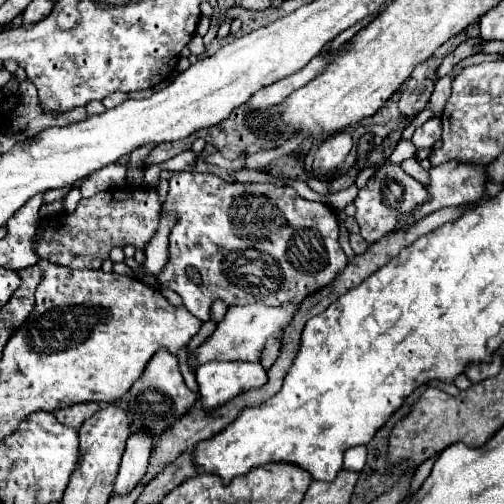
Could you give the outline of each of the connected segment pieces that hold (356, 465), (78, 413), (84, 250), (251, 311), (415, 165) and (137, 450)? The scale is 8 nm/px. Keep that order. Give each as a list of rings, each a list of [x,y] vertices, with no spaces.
[[[357,446],[357,448],[349,448],[345,452],[345,462],[343,462],[343,468],[345,470],[355,470],[355,472],[361,472],[363,466],[365,466],[365,446]]]
[[[87,402],[87,404],[71,404],[67,408],[59,408],[55,410],[55,418],[65,424],[65,426],[71,426],[71,428],[79,428],[87,418],[91,418],[95,412],[99,410],[99,404],[95,402]]]
[[[120,188],[117,192],[105,190],[93,198],[81,198],[73,214],[61,212],[43,220],[35,236],[35,252],[53,264],[69,268],[101,268],[115,246],[145,250],[149,240],[157,234],[159,220],[161,202],[157,188]]]
[[[287,302],[285,306],[263,306],[263,304],[247,304],[247,306],[231,306],[217,324],[215,332],[195,350],[195,364],[205,364],[211,360],[245,360],[245,362],[259,362],[269,338],[279,336],[293,316],[297,314],[301,302]]]
[[[417,158],[403,160],[403,162],[401,162],[401,168],[403,168],[409,176],[413,176],[415,180],[419,180],[421,184],[427,184],[427,182],[429,182],[429,172],[421,168],[421,164],[419,164],[419,160],[417,160]]]
[[[133,432],[127,440],[127,448],[115,478],[113,496],[127,496],[145,476],[151,458],[151,436],[143,432]]]

